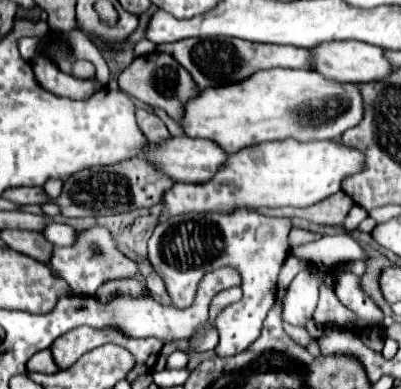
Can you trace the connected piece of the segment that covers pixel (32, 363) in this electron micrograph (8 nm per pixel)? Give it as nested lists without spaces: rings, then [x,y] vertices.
[[[44,349],[44,351],[36,353],[36,355],[28,361],[28,371],[38,371],[38,373],[56,373],[56,371],[60,371],[60,369],[58,369],[58,365],[54,363],[52,351],[50,351],[50,349]]]

